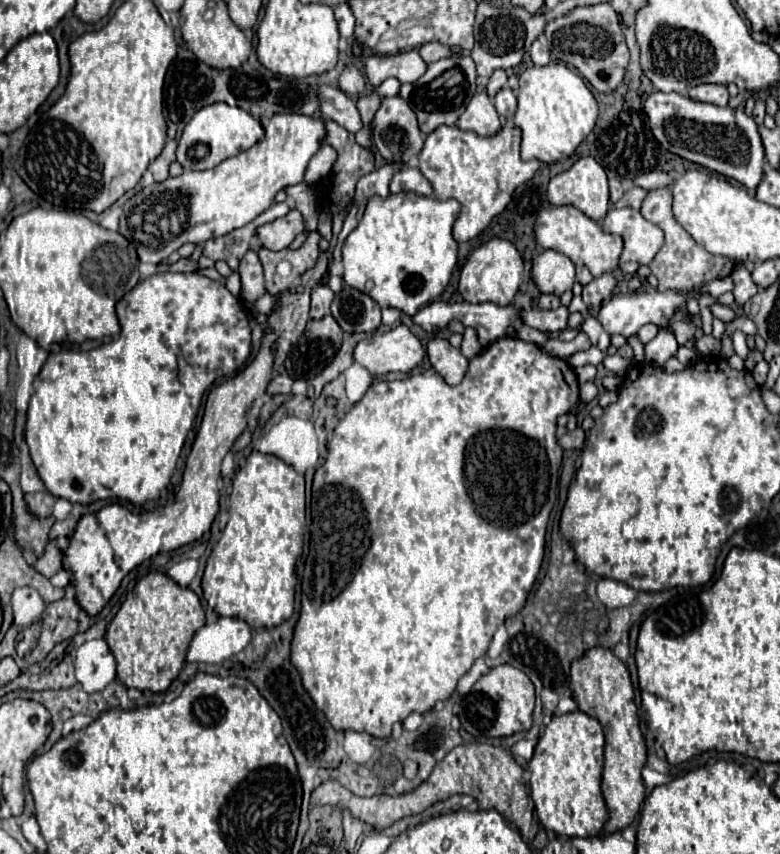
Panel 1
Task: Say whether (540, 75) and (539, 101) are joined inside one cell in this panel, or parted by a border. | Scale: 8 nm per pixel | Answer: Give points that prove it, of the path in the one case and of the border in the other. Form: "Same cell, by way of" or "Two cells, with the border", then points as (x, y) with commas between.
Same cell, by way of (538, 87)

